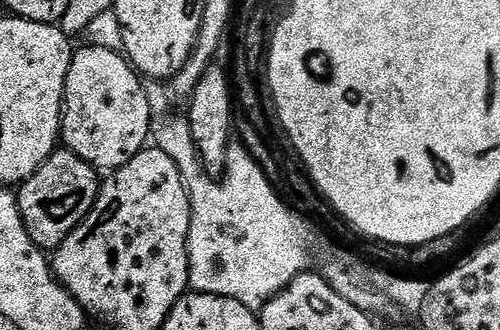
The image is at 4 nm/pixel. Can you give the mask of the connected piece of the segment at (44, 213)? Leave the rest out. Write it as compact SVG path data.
M55 149L54 154L27 181L22 182L16 193L28 235L32 235L34 242L44 251L57 249L86 218L88 211L92 211L99 188L99 170L80 159L80 155L76 155L71 149Z

